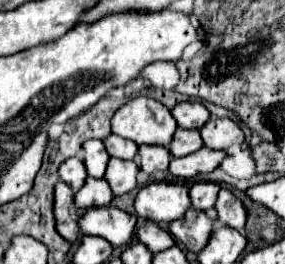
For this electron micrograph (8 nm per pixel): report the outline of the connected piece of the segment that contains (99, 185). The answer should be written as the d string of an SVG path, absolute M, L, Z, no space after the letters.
M87 177L85 185L75 193L73 203L77 209L89 209L99 205L109 205L111 199L113 199L111 189L107 187L107 183L103 183L103 179Z

